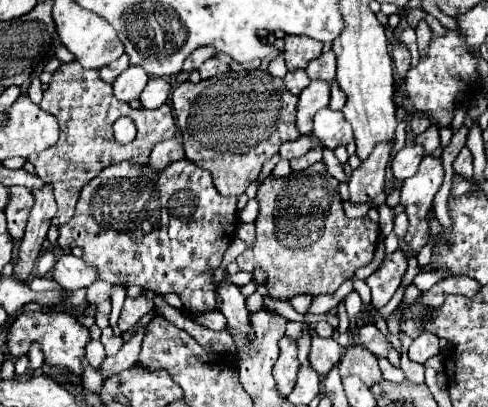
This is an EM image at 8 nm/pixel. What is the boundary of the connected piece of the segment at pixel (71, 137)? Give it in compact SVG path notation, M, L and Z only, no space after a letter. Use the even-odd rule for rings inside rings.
M76 60L62 64L54 72L52 82L40 102L40 108L58 120L60 140L56 146L48 148L46 152L32 154L28 162L34 164L38 178L42 178L54 190L54 196L58 202L58 214L52 220L54 226L62 226L74 216L74 208L76 208L82 186L90 182L94 176L98 176L106 166L118 164L124 160L130 160L136 164L148 164L150 150L158 142L176 136L174 116L166 104L156 110L144 110L144 108L134 110L126 102L120 102L114 98L112 84L102 82L98 76L98 70L86 70ZM120 116L130 116L138 128L136 140L126 146L118 144L112 136L112 124Z

